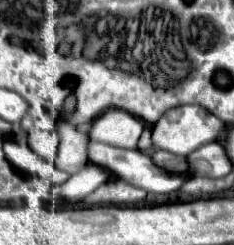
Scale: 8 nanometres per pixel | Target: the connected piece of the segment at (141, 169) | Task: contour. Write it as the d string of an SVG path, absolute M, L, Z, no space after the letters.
M89 141L89 161L115 173L119 179L133 183L151 193L171 193L183 183L183 175L173 175L151 163L149 155L137 149L119 149L105 143Z

